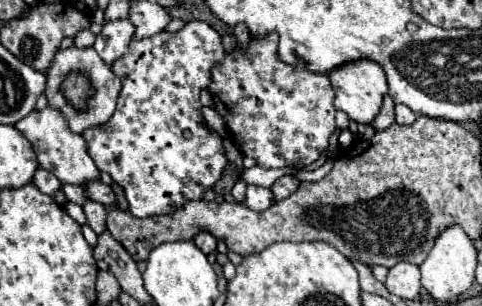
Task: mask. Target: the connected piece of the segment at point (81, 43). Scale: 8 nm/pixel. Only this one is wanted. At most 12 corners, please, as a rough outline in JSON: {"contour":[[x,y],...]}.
{"contour":[[90,29],[74,35],[76,47],[92,47],[96,35]]}

